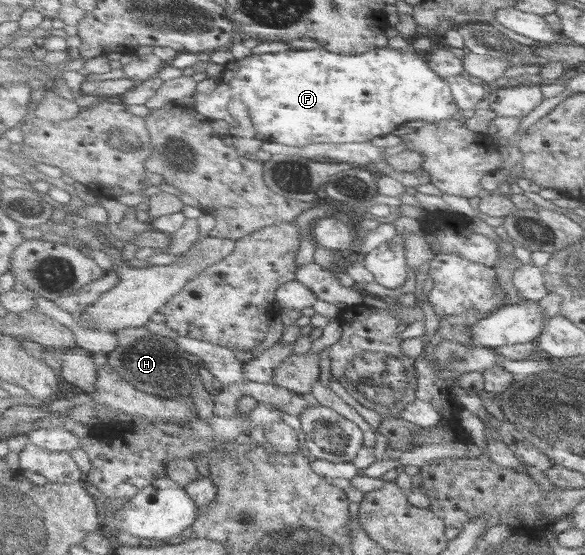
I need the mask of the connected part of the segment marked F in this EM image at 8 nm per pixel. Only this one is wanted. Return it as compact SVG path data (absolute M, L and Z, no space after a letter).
M391 45L368 53L346 55L320 49L304 51L280 51L277 53L254 54L241 60L234 60L224 66L218 88L211 94L196 92L200 113L212 121L224 120L234 125L234 118L228 111L232 99L239 99L248 106L249 115L258 130L266 136L267 142L275 142L294 148L313 144L366 143L376 137L390 135L401 125L426 121L440 123L456 118L462 111L454 99L450 83L426 61L423 53L413 47L396 49Z

